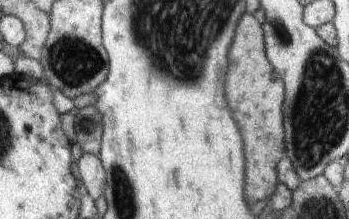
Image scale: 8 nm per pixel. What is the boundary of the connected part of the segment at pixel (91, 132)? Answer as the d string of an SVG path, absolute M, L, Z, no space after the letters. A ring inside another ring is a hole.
M85 106L75 110L74 128L77 145L85 153L99 155L103 133L103 119L99 109L95 106Z

